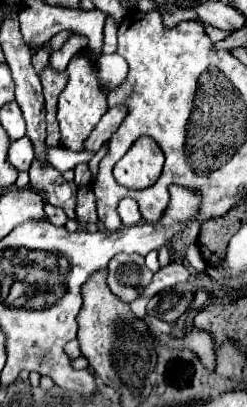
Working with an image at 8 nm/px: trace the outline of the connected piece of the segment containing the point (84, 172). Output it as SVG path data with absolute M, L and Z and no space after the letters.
M81 163L75 167L75 185L77 187L83 187L83 185L89 185L91 183L91 171L89 171L89 165L87 163Z

